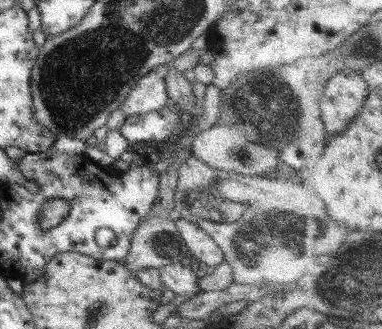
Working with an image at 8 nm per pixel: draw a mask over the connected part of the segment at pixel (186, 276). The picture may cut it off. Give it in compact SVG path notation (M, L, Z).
M185 262L164 265L157 270L163 285L173 294L192 300L199 293L197 273L193 272Z

